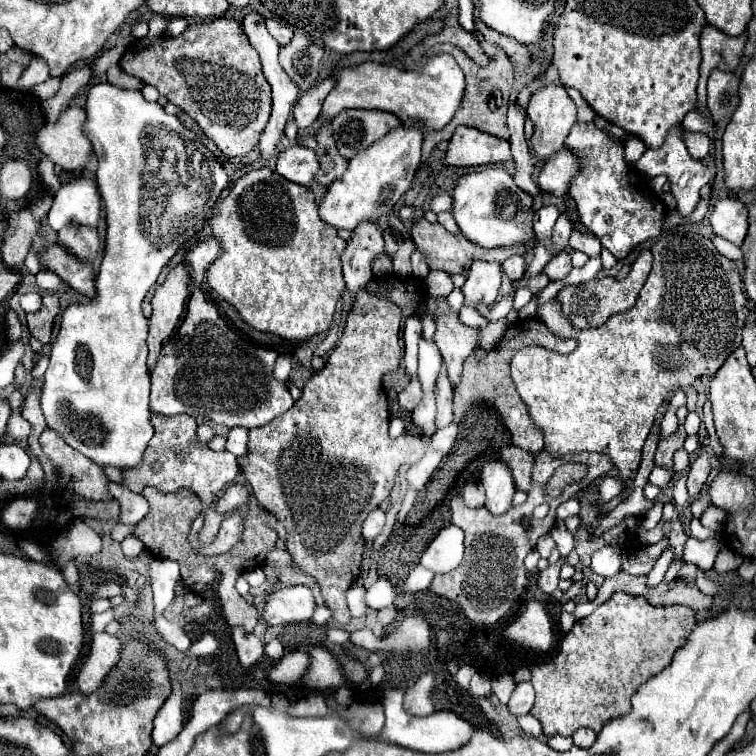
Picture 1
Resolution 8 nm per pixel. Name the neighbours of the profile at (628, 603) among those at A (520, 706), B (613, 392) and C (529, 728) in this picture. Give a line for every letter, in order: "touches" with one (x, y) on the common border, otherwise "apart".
A: touches (535, 695)
B: apart
C: touches (538, 721)

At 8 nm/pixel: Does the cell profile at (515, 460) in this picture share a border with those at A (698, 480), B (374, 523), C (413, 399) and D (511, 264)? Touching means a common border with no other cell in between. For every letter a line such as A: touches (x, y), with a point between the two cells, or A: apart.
A: apart
B: apart
C: apart
D: apart

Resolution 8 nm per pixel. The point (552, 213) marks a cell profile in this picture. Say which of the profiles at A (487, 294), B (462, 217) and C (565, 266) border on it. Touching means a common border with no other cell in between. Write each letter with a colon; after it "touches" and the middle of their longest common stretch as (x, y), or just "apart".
A: apart
B: touches (532, 222)
C: apart

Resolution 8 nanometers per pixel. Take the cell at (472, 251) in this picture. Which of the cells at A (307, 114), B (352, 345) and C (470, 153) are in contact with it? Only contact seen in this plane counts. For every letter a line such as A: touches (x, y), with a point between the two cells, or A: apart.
A: apart
B: apart
C: apart

